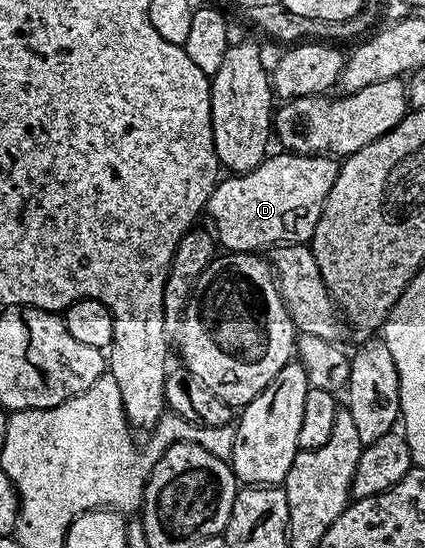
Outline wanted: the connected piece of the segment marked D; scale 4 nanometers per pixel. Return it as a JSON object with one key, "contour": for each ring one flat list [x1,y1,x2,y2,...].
{"contour":[[278,150,275,156,274,153,267,155,260,166,256,166,256,170,219,179,204,209,205,215,210,215,214,223,212,232,217,243,221,247,223,244,226,252,257,253,262,250,258,248,269,249,280,244,306,244,313,241,316,222,320,222,324,202,332,190,332,182,336,182,339,167,339,161,333,156,301,156,299,152]]}

